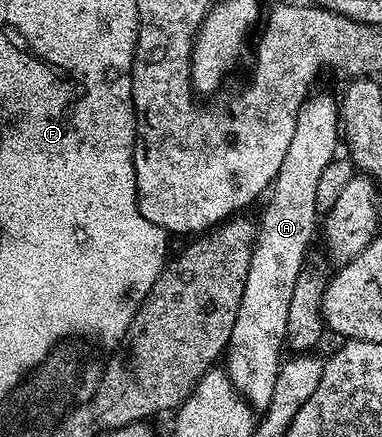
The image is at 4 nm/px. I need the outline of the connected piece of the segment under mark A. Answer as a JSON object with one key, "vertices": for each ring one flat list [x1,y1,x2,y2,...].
{"vertices":[[311,94,296,117,296,133,292,133,292,145,288,145,284,165,280,165,278,178,269,188,270,200,267,201,266,208,262,211,262,220,260,218,257,220,252,261,244,283,244,297,240,303,240,313,236,315,236,325,232,329,230,338,228,374,234,386,242,392,246,402,255,409,265,409,272,399,278,368,284,359,288,309,292,300,292,291,296,286,297,278,307,266,305,264,306,250,309,249,314,235,316,239,316,232,320,227,320,212,316,209,316,184,320,181,320,173,324,173,324,168,340,151,339,100,335,96,333,99,330,95,318,94]]}

